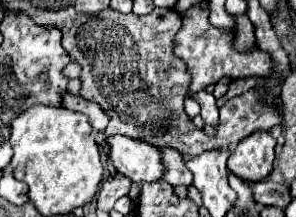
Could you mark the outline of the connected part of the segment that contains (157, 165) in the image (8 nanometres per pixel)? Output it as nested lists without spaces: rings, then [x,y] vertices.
[[[114,135],[108,139],[110,145],[110,159],[118,173],[124,173],[128,179],[138,183],[152,183],[162,179],[166,167],[162,163],[162,153],[144,143],[124,135]]]

